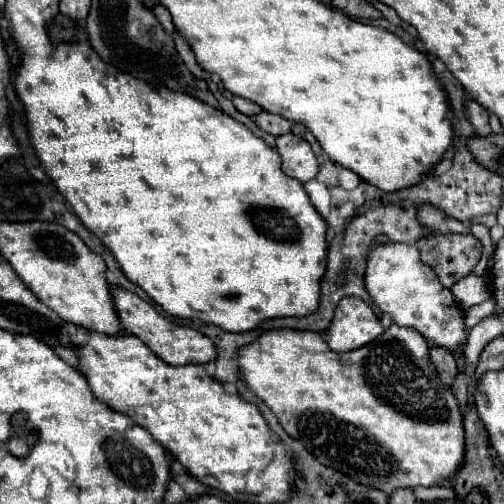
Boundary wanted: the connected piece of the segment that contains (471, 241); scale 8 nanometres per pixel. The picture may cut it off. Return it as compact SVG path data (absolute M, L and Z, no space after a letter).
M445 233L433 235L419 247L425 265L433 267L445 287L453 287L479 263L483 245L473 235Z

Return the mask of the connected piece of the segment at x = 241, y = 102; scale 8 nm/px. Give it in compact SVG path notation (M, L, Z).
M237 95L231 99L231 103L237 107L239 113L249 115L249 117L251 117L251 115L257 115L257 113L263 111L257 103L253 103L253 101L249 101L249 99L243 99L243 97L237 97Z

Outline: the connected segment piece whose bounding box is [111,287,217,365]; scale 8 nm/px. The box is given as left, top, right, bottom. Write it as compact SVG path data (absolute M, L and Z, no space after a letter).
M113 287L111 293L113 293L115 305L117 305L119 321L125 327L125 331L139 337L165 363L169 363L169 365L191 365L191 363L193 365L205 365L205 363L217 359L215 343L209 337L205 337L203 333L199 333L195 329L189 329L185 325L171 323L169 319L159 315L157 309L151 303L143 301L139 295L135 295L135 293L127 291L127 289Z

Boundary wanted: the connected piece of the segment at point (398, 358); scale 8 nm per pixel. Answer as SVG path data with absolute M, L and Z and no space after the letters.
M391 325L379 339L371 341L369 345L365 345L361 349L349 351L349 353L329 351L325 337L319 333L313 333L313 331L293 331L293 329L267 331L255 343L251 343L239 351L239 367L241 367L241 375L243 375L245 383L249 385L249 389L271 407L271 411L277 415L283 429L291 437L299 439L323 465L333 467L333 469L341 471L343 475L349 475L351 479L355 479L363 485L369 485L373 489L379 489L387 495L391 495L397 489L445 485L449 479L455 477L455 473L461 469L461 465L465 461L465 431L463 431L463 417L459 411L459 403L457 403L451 387L439 387L441 379L439 379L439 373L437 373L431 357L429 357L429 345L421 333L417 333L409 327Z

